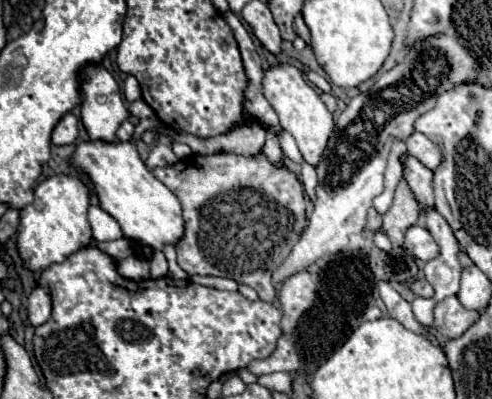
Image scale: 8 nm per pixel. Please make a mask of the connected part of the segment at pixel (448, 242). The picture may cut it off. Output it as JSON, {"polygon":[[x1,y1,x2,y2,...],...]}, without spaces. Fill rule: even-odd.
{"polygon":[[423,210,427,220,427,230,435,238,441,248,441,254,429,260,423,268,427,282,435,288,435,300,443,300,459,292,459,278,461,278,461,264,459,264,459,242,453,236,445,218,435,210]]}

